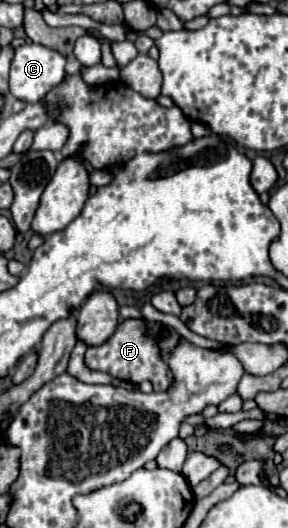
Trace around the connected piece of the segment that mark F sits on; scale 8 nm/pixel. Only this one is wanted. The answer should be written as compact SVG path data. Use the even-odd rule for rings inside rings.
M127 319L127 323L121 323L117 331L111 335L111 339L99 347L89 347L85 353L85 363L89 369L109 373L113 377L131 381L131 383L141 383L149 379L153 383L155 391L165 391L171 381L169 381L169 367L159 355L159 347L155 339L147 335L147 321L143 319Z

